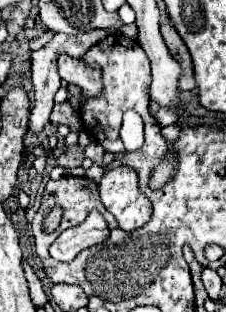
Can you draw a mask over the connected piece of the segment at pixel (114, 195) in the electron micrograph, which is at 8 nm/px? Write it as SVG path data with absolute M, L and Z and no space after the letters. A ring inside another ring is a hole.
M116 167L104 173L98 183L104 207L116 217L122 231L134 231L152 215L150 199L138 191L138 175L132 167Z

